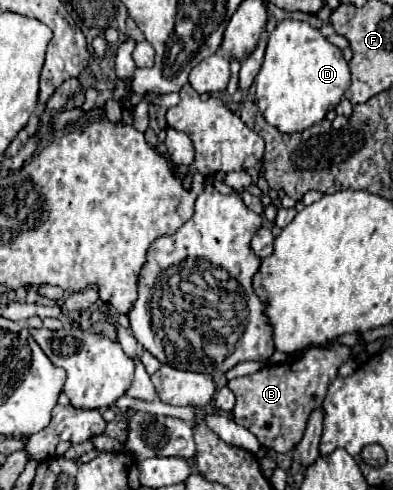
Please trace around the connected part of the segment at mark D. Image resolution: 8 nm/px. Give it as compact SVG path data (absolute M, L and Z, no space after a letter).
M284 20L270 34L264 62L260 74L254 80L254 86L256 86L256 104L264 114L266 122L280 132L292 134L314 126L326 116L328 110L334 110L338 106L338 102L344 96L344 90L350 86L350 70L348 62L342 58L342 50L330 44L316 28L298 20Z

